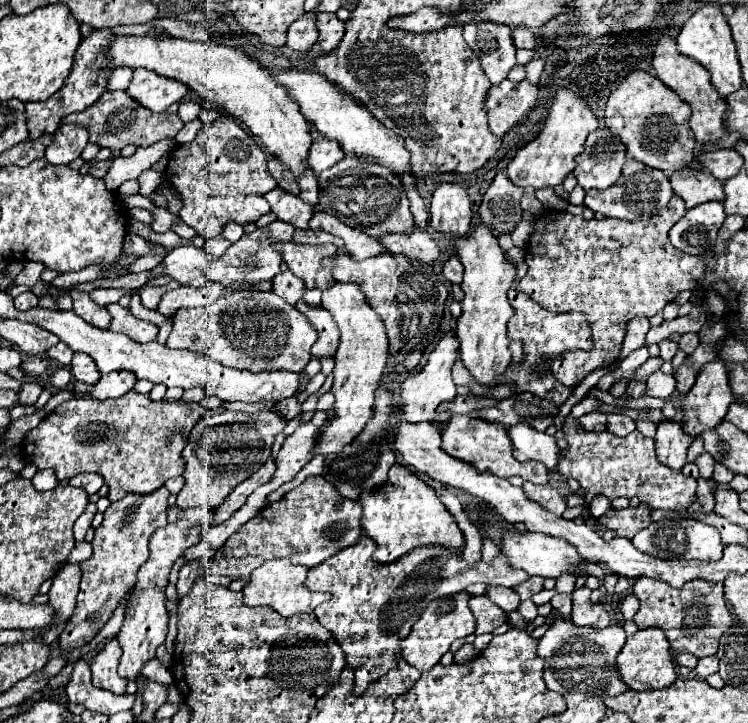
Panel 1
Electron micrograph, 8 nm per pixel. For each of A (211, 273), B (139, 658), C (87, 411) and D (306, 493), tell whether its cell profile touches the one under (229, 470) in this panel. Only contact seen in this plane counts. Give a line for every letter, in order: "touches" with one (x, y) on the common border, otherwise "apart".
A: apart
B: touches (198, 506)
C: touches (187, 442)
D: apart

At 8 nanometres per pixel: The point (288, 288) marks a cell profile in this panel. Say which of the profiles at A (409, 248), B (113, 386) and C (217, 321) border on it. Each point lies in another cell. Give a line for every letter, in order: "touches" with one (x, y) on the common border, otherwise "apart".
A: apart
B: apart
C: touches (286, 301)

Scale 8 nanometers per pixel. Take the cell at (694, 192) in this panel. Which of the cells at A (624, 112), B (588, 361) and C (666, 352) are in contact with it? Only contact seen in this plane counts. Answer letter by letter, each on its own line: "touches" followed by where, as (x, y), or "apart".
A: touches (679, 168)
B: touches (681, 200)
C: apart

